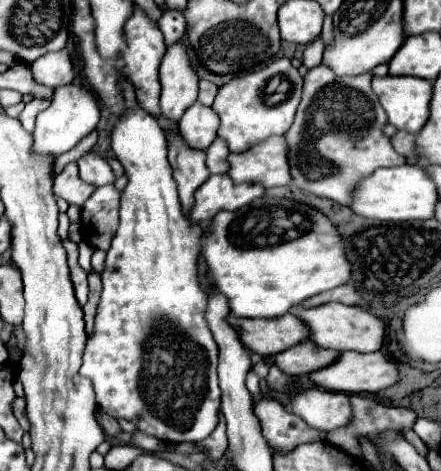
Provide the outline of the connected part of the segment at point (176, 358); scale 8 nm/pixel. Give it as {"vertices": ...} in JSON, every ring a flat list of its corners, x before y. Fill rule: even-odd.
{"vertices":[[120,76,118,82,122,96,124,96,124,112,118,116,114,130,110,134,112,140,112,152,116,154,118,162,124,166,124,174,128,176,128,184,122,190,122,198,120,198,120,228,112,240,112,246,106,254,106,266,102,272,102,296,100,296,100,304,96,310,96,318,94,318,94,330,86,340,86,348,84,348,84,364,80,368,80,374,84,374,86,378,92,380,94,390,96,390,96,402,98,402,98,410,112,416,112,418,124,418,130,420,138,426,138,430,146,432,148,436,154,436,158,440,166,440,166,442,200,442,204,440,218,424,218,408,220,408,220,386,218,386,218,346,212,338,212,332,208,328,208,322,204,318,206,314,206,304,208,304,208,294,200,288,200,278,198,278,198,254,200,254,200,246,202,246,202,228,196,224,190,224,190,220,182,214,182,206,178,200,178,192,176,192,176,182,172,178,172,168,168,164,168,150,166,150,166,136,158,124,158,120,144,112,142,106,138,104,138,98,134,94,134,86,132,82,128,82,124,76]]}

